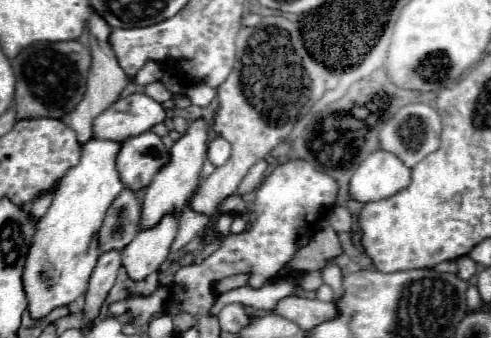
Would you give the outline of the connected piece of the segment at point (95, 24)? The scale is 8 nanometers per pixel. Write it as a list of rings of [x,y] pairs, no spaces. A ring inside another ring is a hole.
[[[92,16],[88,28],[90,28],[90,52],[92,52],[92,68],[88,74],[88,88],[86,88],[86,94],[84,94],[82,102],[78,104],[78,108],[74,108],[74,112],[70,112],[70,116],[66,116],[66,120],[64,120],[76,132],[80,146],[84,146],[86,142],[90,142],[94,138],[96,116],[100,116],[104,110],[108,110],[120,98],[120,92],[128,84],[128,76],[122,72],[122,68],[114,60],[112,48],[108,46],[110,26],[104,20],[98,20],[98,16]]]

